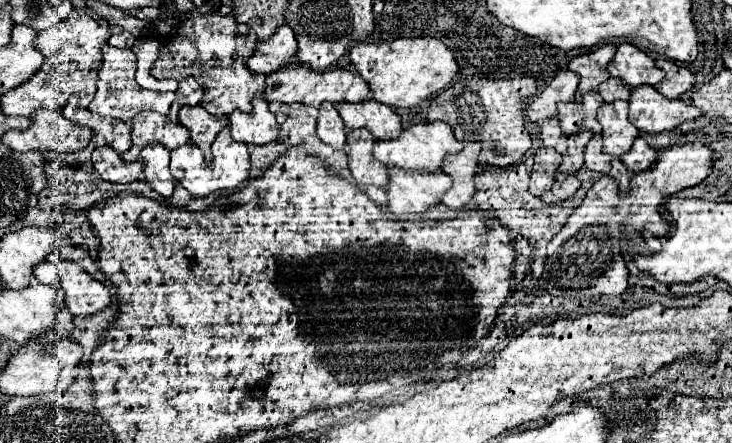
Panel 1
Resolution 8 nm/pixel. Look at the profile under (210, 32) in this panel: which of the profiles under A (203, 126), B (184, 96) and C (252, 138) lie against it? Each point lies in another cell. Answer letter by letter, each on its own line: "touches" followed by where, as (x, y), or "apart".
A: touches (211, 114)
B: touches (201, 86)
C: touches (251, 104)

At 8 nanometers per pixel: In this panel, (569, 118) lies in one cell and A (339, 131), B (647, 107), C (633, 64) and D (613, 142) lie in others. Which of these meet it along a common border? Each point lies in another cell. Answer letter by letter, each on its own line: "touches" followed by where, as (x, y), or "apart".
A: apart
B: apart
C: apart
D: touches (597, 119)

